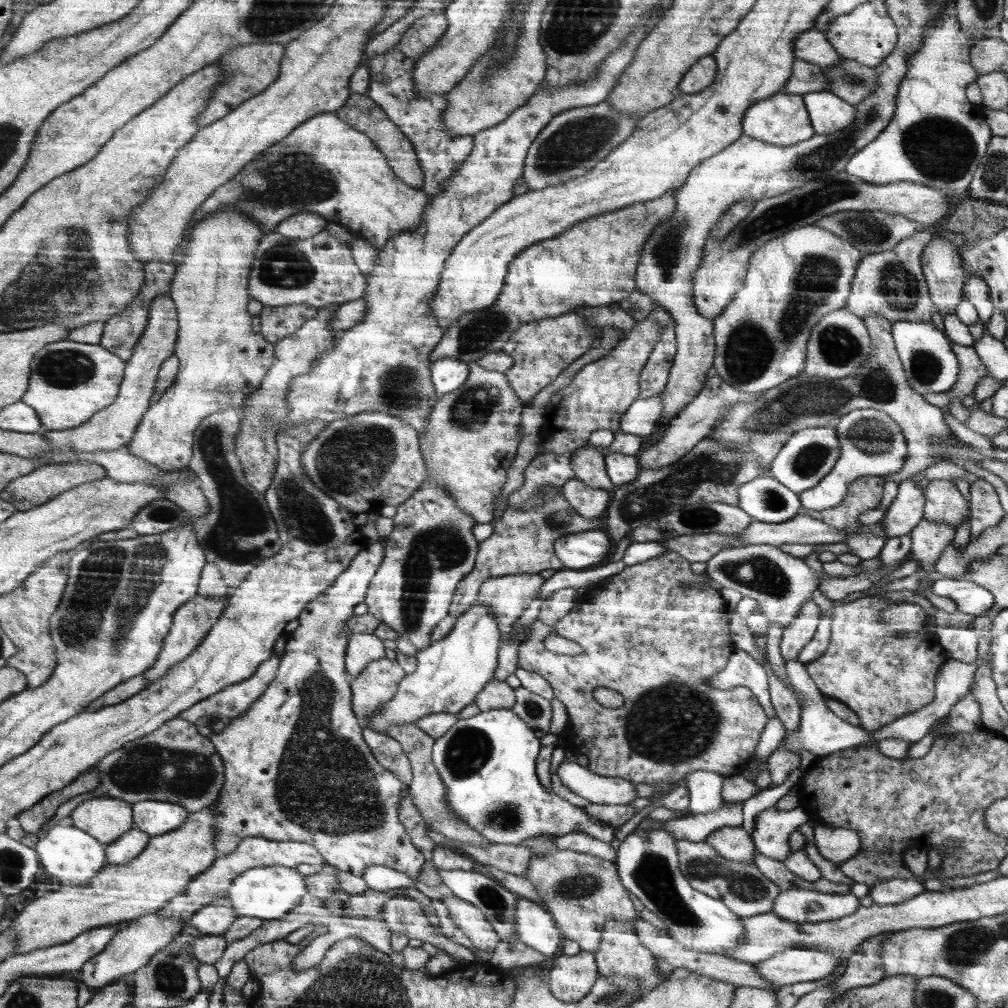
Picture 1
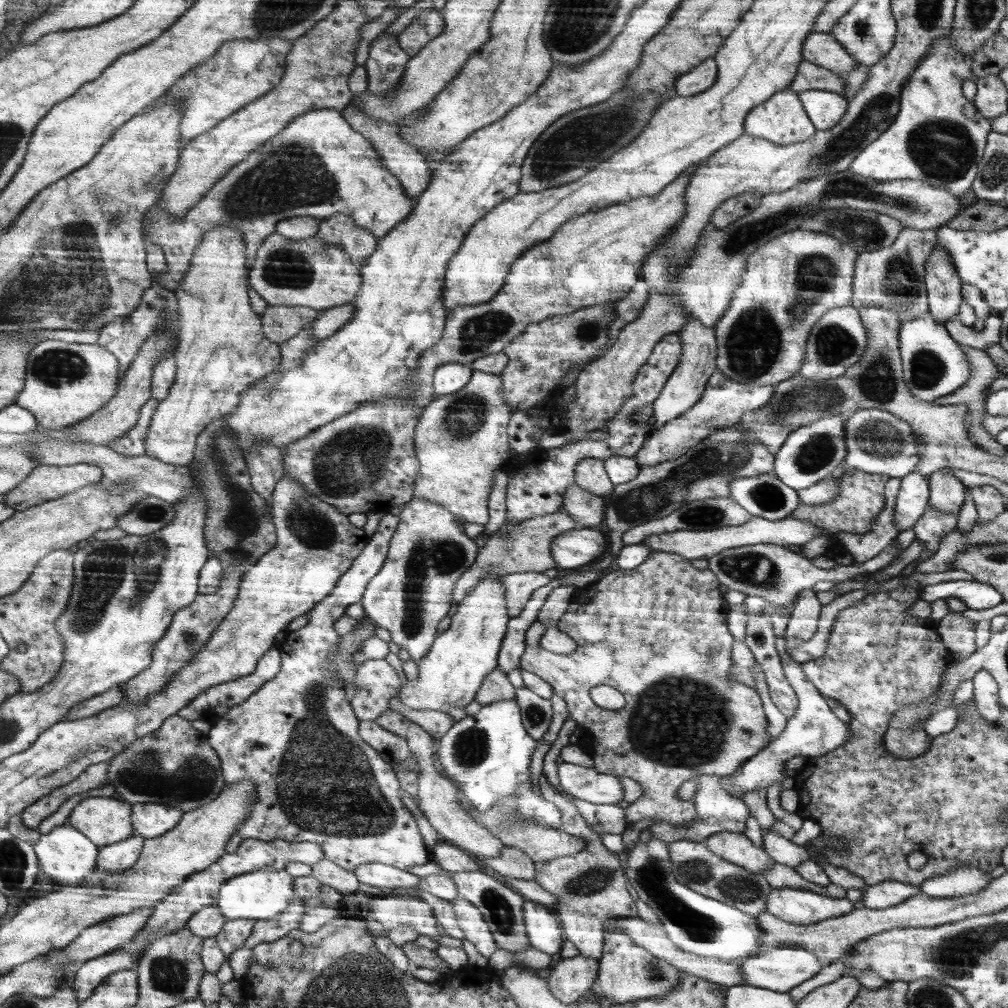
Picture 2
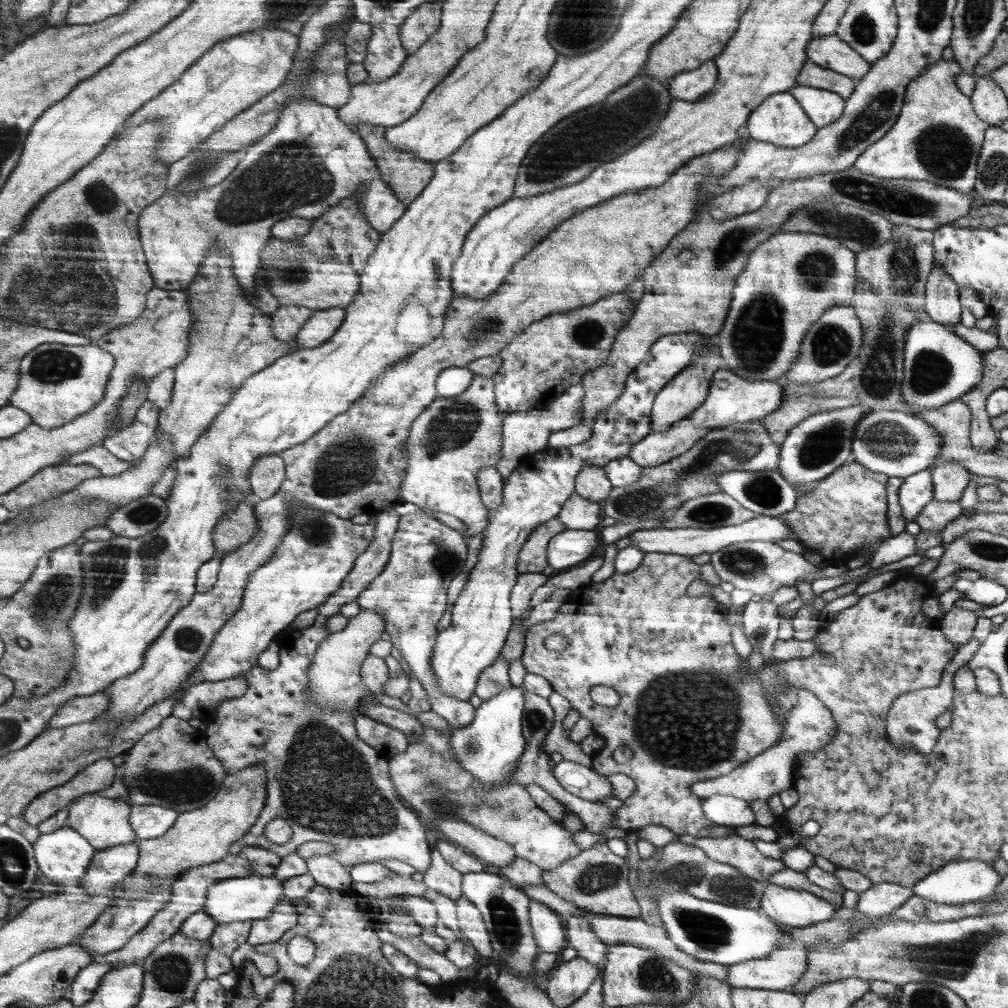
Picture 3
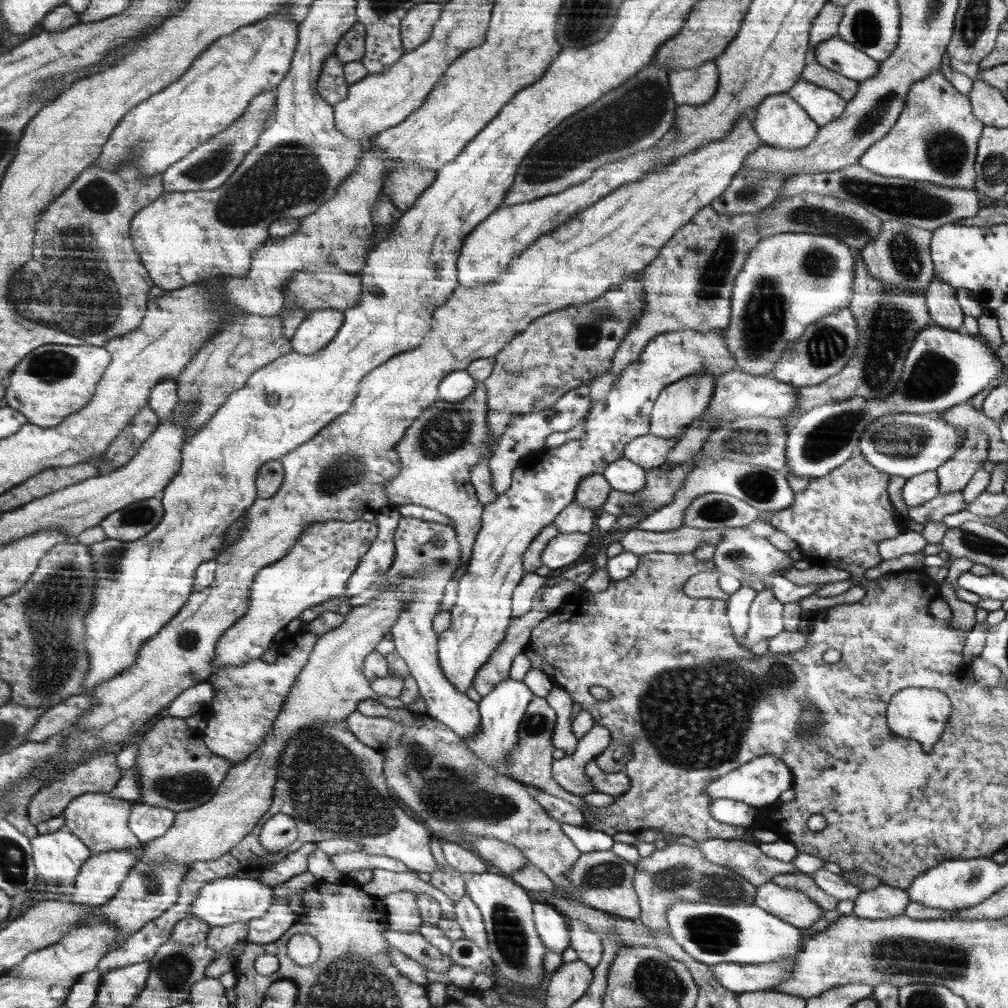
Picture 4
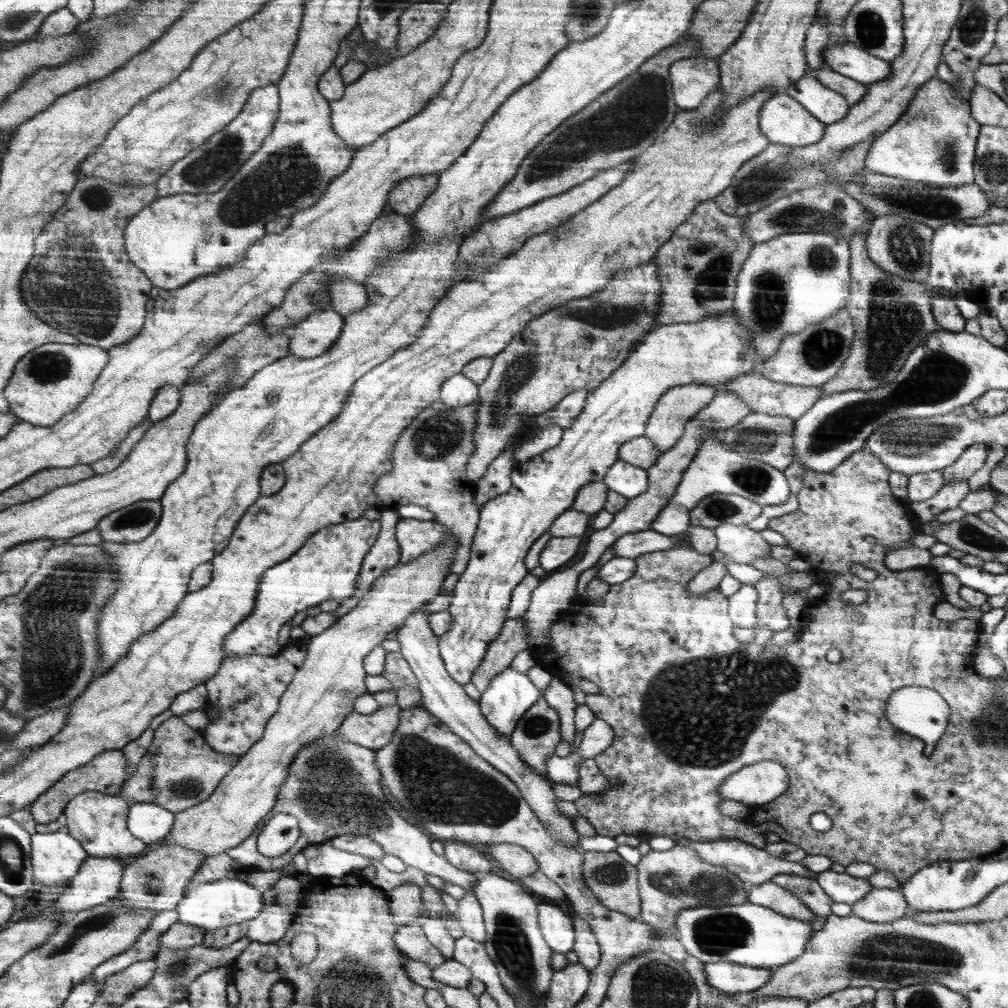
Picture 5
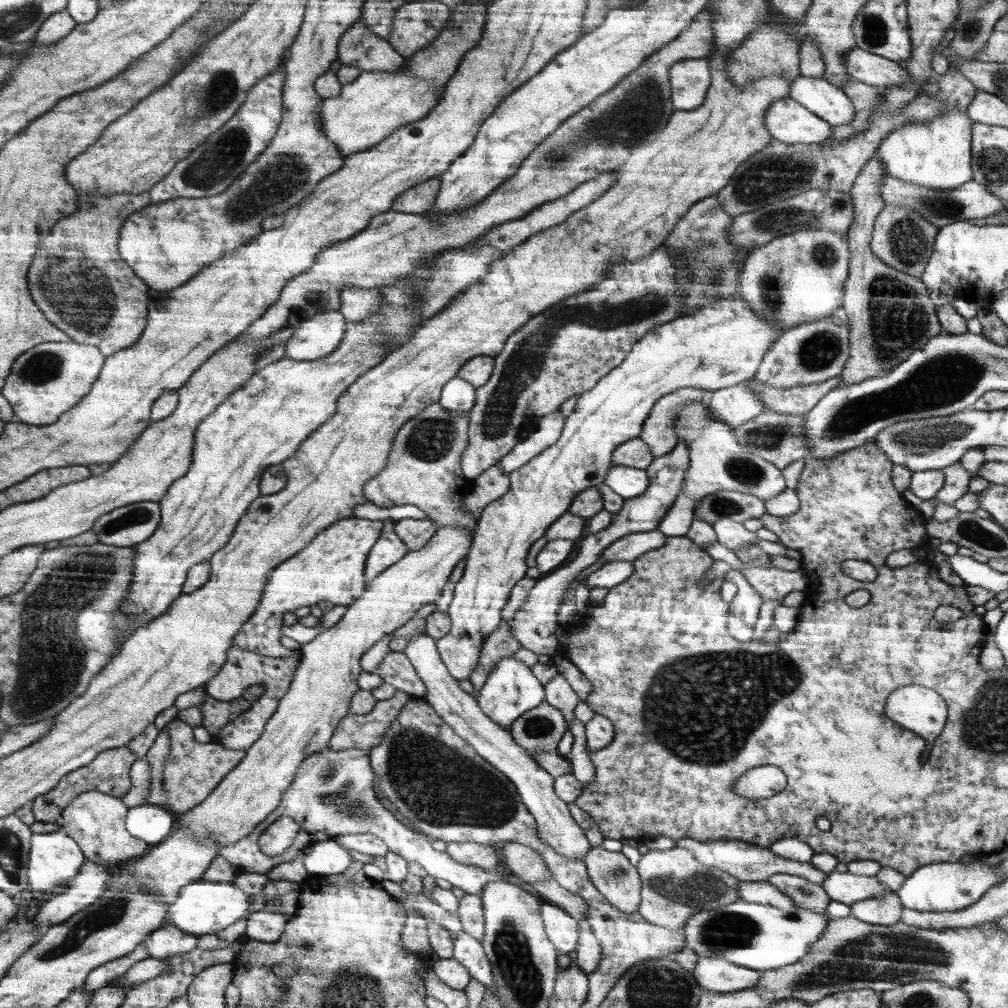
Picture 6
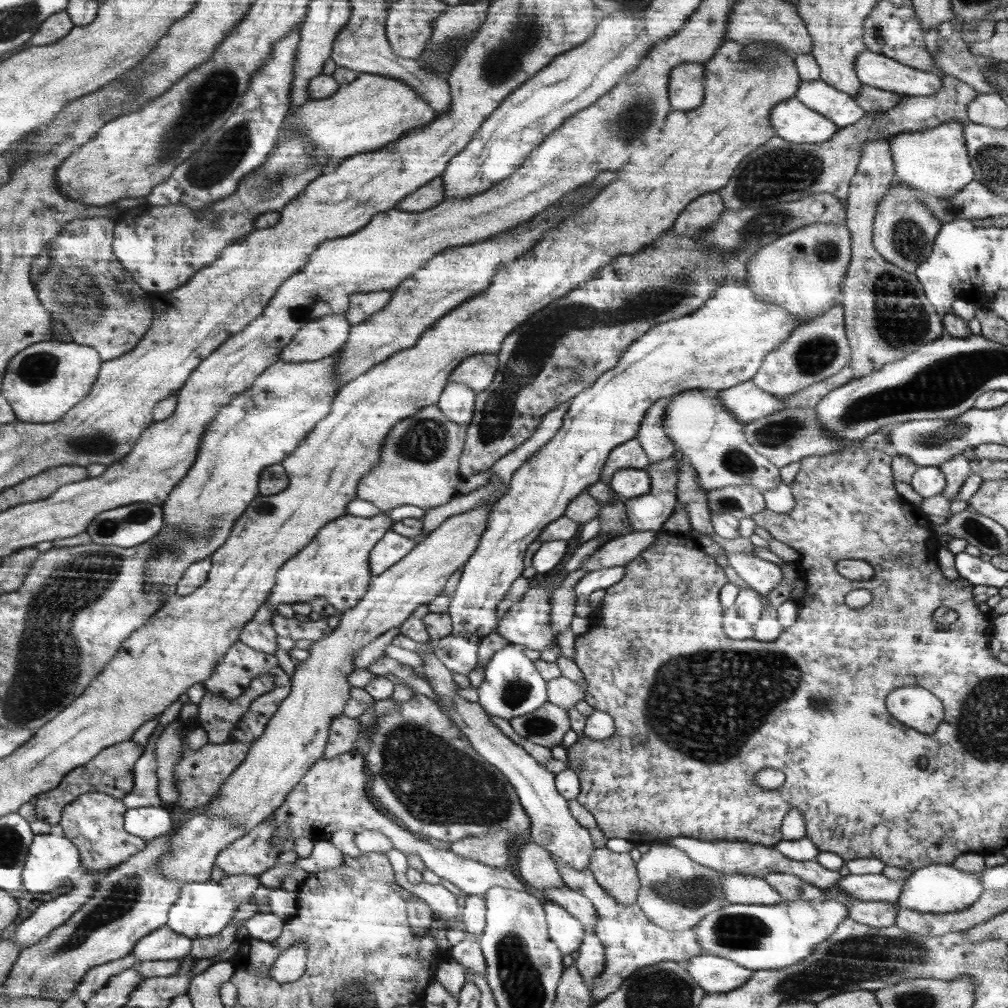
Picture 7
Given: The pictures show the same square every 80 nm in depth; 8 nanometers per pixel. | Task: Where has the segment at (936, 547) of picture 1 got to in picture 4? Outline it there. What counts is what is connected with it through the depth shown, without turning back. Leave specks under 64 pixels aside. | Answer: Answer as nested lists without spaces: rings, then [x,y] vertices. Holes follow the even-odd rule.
[[[962,490],[950,494],[938,494],[920,506],[910,506],[909,518],[928,524],[928,522],[942,522],[945,516],[965,509]]]

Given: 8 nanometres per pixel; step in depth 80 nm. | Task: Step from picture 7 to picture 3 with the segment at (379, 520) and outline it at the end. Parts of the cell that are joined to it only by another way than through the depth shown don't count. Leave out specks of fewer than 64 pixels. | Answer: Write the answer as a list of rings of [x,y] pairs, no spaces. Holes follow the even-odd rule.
[[[296,505],[291,516],[290,535],[266,564],[258,566],[243,593],[242,606],[216,632],[208,652],[198,663],[191,684],[219,682],[243,676],[259,660],[281,630],[285,630],[302,613],[324,604],[329,596],[340,590],[344,578],[354,568],[358,556],[374,540],[370,523],[354,524],[329,512],[308,505]]]

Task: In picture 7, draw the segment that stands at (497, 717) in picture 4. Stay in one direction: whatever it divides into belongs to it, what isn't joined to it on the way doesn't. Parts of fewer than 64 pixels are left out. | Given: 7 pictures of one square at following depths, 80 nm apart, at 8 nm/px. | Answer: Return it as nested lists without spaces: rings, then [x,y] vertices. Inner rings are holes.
[[[516,643],[495,652],[491,662],[487,664],[487,675],[478,687],[478,704],[492,716],[500,716],[504,720],[514,719],[528,712],[534,712],[547,702],[547,681],[544,680],[535,663],[522,652],[524,646]]]

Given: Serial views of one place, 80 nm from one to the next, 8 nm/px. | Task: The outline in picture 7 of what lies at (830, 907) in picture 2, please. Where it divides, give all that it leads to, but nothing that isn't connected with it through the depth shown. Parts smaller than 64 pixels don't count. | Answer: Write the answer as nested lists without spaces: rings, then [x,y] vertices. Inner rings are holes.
[[[719,872],[722,881],[722,888],[725,899],[732,904],[780,904],[783,901],[783,897],[776,892],[775,888],[772,888],[768,881],[756,877],[756,876],[746,876],[745,874],[726,874],[724,872]]]

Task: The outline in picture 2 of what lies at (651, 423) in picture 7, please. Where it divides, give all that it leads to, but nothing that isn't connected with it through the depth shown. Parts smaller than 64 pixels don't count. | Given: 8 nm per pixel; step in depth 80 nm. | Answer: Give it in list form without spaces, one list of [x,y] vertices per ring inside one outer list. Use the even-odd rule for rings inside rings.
[[[690,316],[683,330],[678,332],[683,338],[682,359],[678,366],[672,371],[666,386],[663,387],[658,399],[655,399],[652,414],[651,431],[660,430],[666,423],[678,418],[683,412],[690,410],[703,396],[712,374],[718,370],[715,359],[718,358],[718,338],[715,329],[705,327],[698,319]]]

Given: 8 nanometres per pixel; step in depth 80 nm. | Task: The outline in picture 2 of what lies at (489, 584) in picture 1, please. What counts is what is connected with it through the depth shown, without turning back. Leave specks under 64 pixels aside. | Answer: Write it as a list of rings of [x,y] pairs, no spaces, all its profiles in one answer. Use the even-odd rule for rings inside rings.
[[[544,573],[504,575],[504,578],[502,578],[502,587],[506,591],[508,617],[515,618],[522,614],[528,601],[531,600],[531,596],[549,583],[551,583],[551,580]]]

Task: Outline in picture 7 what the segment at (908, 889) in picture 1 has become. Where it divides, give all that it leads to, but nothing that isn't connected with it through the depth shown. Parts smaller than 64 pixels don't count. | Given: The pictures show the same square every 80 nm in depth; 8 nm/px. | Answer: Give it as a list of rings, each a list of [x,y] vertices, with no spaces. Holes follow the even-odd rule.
[[[854,901],[849,908],[852,920],[874,928],[891,927],[898,918],[897,908],[890,901]]]

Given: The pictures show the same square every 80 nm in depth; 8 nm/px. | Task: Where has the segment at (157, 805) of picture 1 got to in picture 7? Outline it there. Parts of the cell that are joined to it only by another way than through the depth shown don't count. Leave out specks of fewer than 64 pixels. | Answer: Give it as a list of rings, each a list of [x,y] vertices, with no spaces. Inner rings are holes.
[[[164,806],[129,808],[124,816],[124,826],[129,833],[145,841],[166,835],[173,827],[170,812]]]

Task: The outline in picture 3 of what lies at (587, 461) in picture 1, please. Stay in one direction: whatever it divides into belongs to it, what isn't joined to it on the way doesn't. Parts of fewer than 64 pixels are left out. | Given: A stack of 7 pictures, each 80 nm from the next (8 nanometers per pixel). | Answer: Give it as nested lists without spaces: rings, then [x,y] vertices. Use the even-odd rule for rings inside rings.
[[[588,465],[578,472],[575,480],[576,494],[594,502],[607,498],[614,490],[614,485],[608,480],[607,473],[599,466]]]

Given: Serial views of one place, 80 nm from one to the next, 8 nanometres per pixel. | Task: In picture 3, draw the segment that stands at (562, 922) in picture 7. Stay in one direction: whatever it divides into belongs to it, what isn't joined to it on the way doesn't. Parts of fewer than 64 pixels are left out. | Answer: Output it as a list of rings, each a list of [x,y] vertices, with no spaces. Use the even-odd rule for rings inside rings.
[[[531,899],[530,904],[531,928],[540,950],[549,953],[560,953],[566,948],[566,935],[562,928],[562,920],[556,911],[548,905]]]

